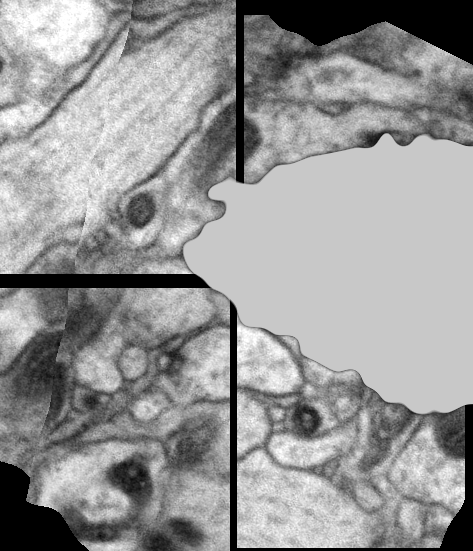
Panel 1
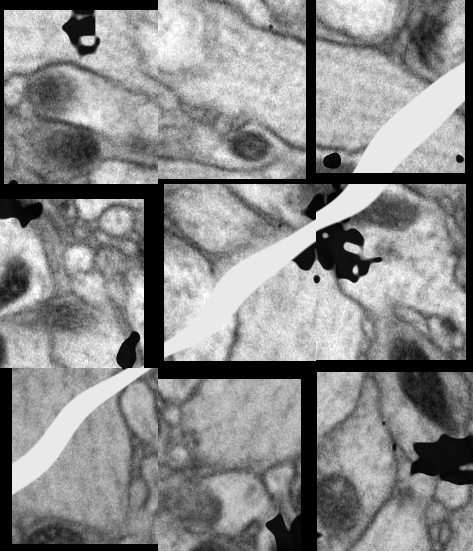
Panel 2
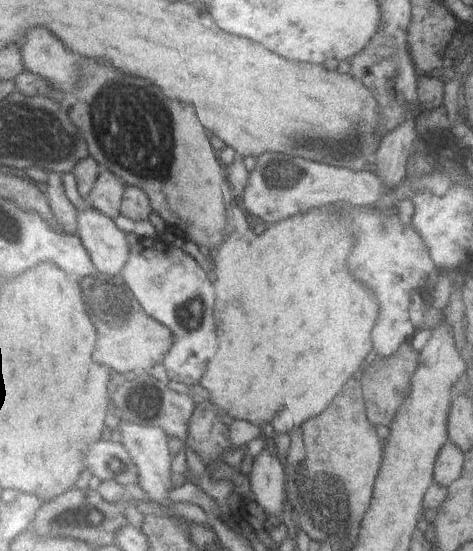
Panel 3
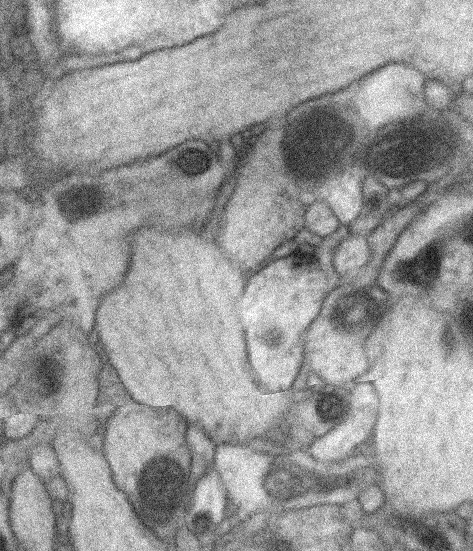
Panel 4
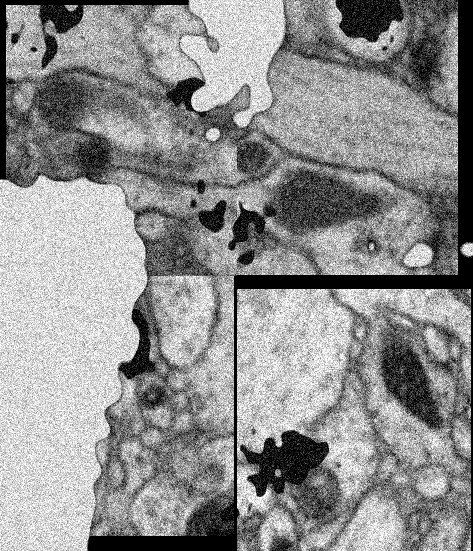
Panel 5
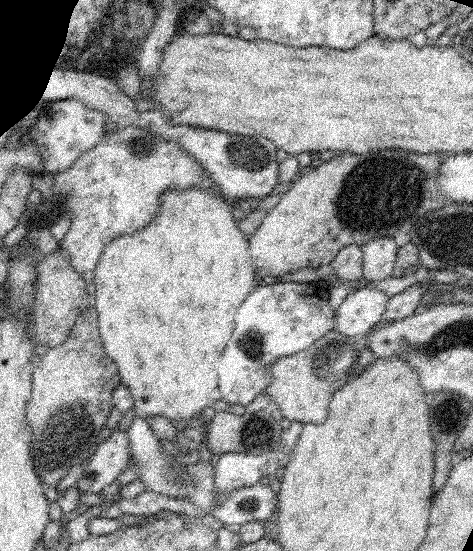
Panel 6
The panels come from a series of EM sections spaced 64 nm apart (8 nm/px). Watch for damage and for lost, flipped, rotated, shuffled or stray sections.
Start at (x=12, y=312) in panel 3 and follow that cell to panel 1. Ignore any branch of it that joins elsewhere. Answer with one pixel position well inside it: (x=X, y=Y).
(x=280, y=539)

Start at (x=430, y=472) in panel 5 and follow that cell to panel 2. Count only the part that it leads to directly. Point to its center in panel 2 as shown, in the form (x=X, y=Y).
(x=452, y=490)

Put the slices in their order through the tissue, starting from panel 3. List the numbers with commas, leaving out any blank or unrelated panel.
3, 6, 4, 1, 2, 5

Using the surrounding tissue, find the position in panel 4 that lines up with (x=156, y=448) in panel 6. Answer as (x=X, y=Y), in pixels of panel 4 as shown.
(x=248, y=464)

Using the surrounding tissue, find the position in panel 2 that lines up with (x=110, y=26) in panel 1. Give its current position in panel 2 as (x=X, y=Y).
(x=369, y=36)

